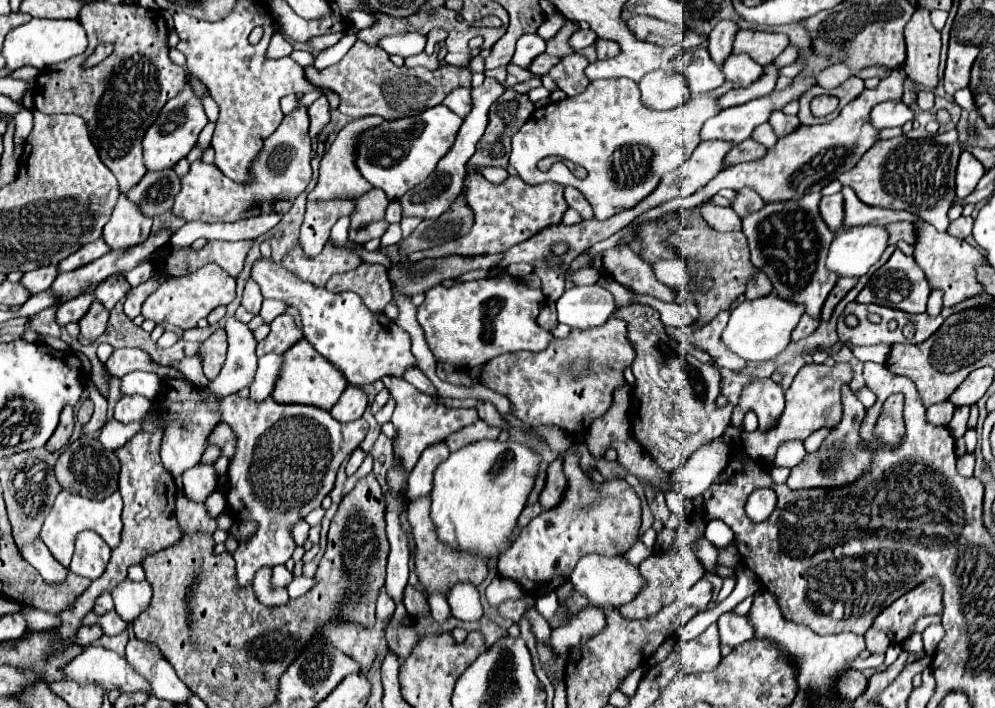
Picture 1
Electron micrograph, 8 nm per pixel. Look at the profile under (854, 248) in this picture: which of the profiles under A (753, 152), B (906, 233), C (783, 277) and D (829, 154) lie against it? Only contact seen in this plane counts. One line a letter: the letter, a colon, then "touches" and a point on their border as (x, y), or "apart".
A: apart
B: touches (887, 235)
C: touches (826, 259)
D: apart

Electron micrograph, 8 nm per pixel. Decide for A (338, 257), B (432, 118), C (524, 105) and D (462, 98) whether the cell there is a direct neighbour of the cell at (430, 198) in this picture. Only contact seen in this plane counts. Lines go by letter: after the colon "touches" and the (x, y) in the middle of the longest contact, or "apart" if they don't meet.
A: apart
B: touches (437, 163)
C: touches (484, 131)
D: touches (470, 105)

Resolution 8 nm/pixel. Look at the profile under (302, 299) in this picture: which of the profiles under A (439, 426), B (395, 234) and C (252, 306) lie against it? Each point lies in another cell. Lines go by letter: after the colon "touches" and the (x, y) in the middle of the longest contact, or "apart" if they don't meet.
A: touches (391, 375)
B: apart
C: touches (259, 288)

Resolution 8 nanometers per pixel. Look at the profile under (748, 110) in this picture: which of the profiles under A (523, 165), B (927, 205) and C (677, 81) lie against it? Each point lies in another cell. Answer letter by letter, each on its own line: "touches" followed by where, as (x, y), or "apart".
A: touches (705, 122)
B: apart
C: apart

